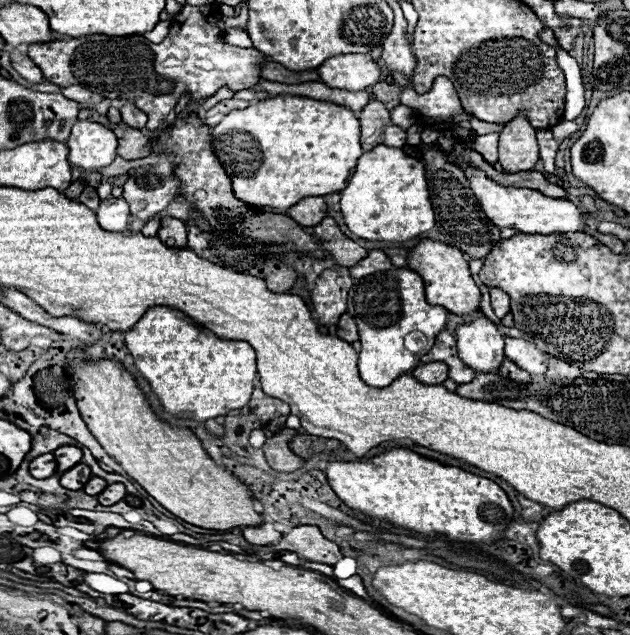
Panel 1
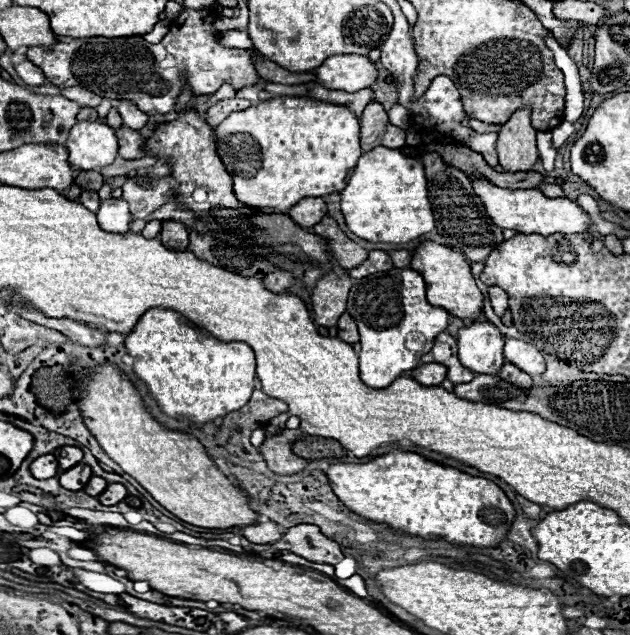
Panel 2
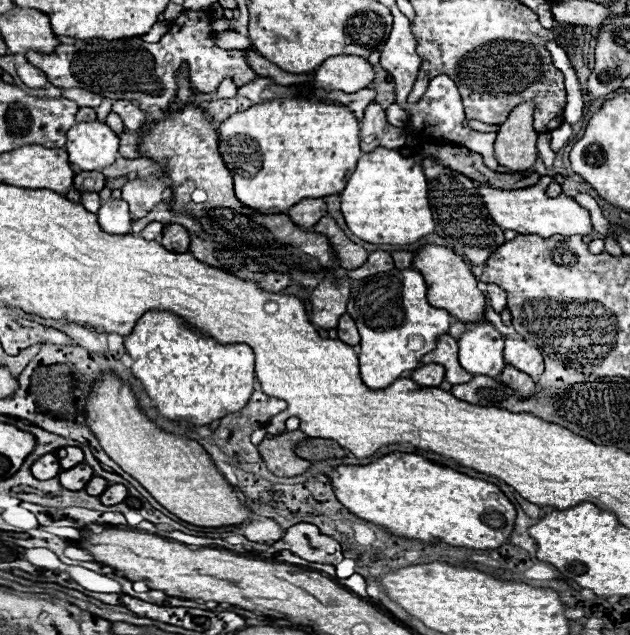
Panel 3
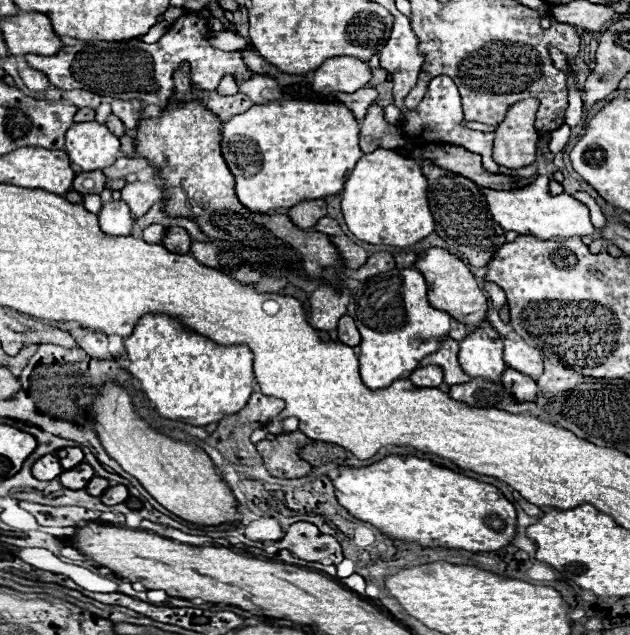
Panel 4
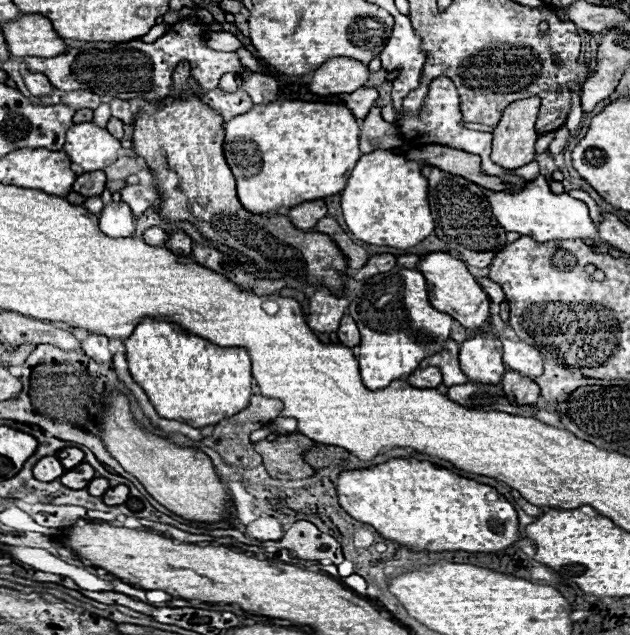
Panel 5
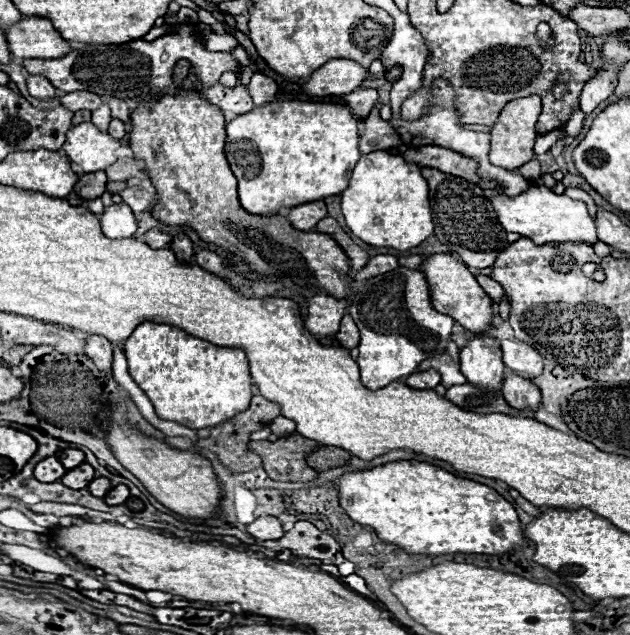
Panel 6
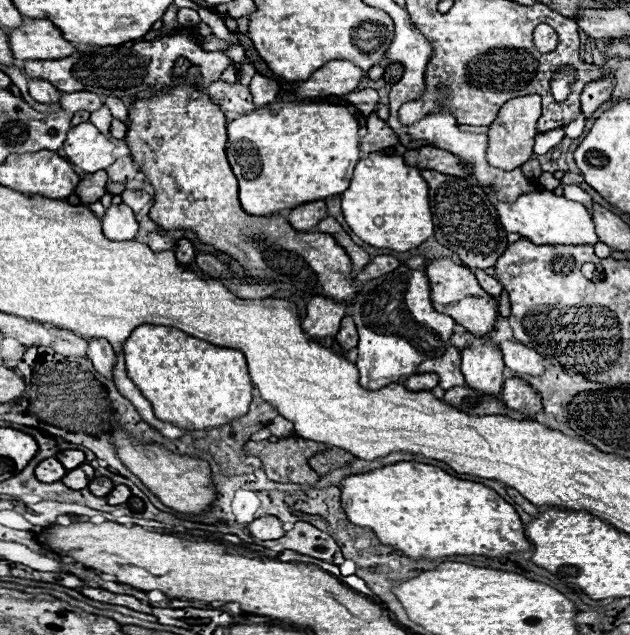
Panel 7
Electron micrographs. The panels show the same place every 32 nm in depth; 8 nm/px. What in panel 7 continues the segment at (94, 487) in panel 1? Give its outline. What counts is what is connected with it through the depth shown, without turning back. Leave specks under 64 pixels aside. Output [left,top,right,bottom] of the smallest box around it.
[88,478,114,496]

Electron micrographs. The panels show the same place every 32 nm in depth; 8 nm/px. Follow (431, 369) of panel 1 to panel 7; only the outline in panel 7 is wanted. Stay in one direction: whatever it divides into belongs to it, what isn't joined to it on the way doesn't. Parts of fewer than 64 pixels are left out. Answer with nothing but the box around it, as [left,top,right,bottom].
[404,372,438,390]

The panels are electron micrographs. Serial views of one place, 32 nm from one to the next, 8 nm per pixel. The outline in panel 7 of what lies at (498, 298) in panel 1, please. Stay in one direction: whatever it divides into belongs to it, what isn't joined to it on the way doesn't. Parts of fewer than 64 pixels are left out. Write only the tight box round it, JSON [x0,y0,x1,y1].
[476,270,502,298]

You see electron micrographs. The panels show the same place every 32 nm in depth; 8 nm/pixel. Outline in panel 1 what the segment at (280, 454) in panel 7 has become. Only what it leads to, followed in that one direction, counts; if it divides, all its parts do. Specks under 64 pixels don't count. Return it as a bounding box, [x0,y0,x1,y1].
[262,428,304,472]

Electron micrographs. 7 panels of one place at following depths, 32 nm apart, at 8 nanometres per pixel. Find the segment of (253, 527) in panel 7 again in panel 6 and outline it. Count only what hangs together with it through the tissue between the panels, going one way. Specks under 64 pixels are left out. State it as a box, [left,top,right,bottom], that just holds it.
[246,516,284,540]

